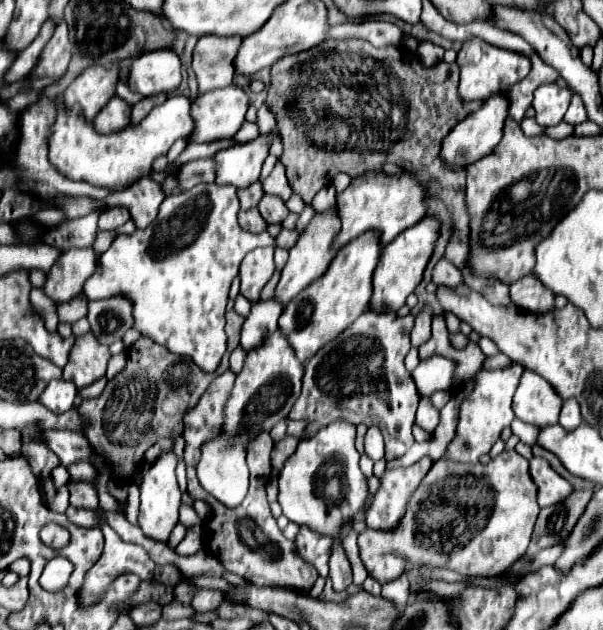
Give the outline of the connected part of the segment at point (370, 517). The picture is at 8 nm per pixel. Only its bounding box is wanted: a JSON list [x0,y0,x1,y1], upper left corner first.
[365,457,431,529]

